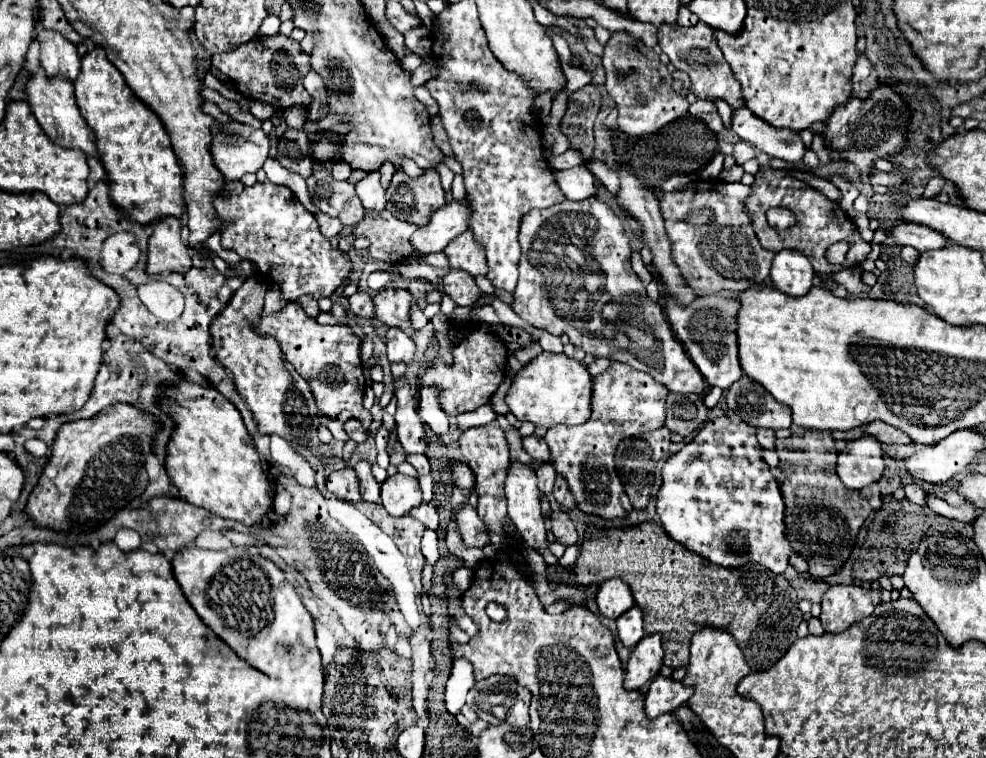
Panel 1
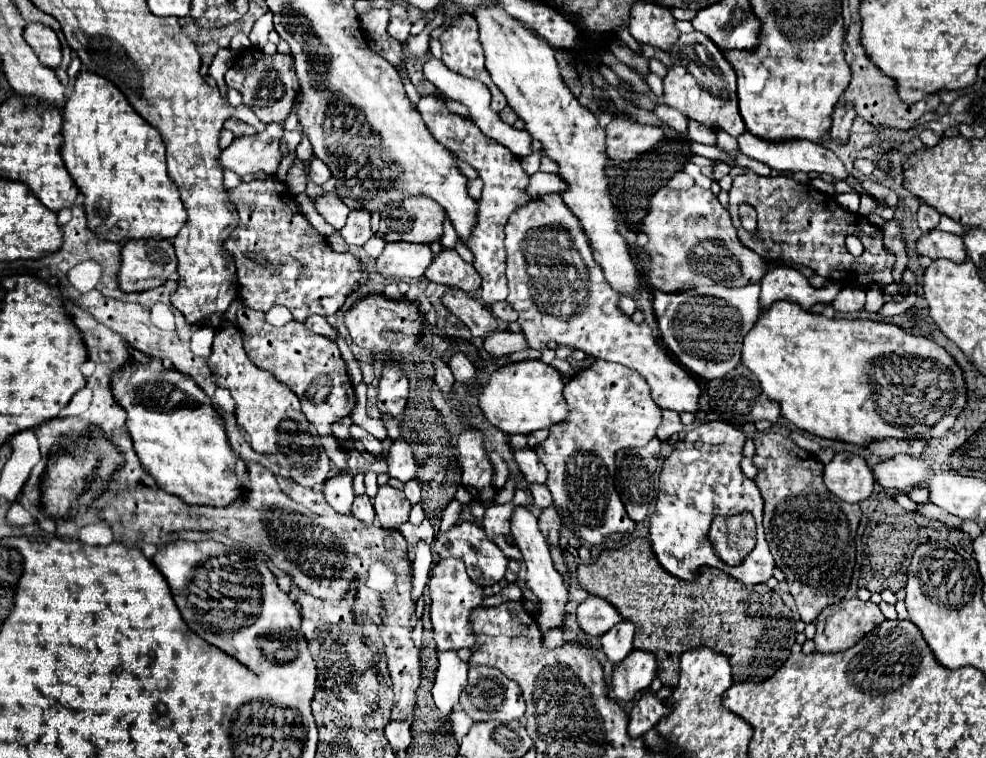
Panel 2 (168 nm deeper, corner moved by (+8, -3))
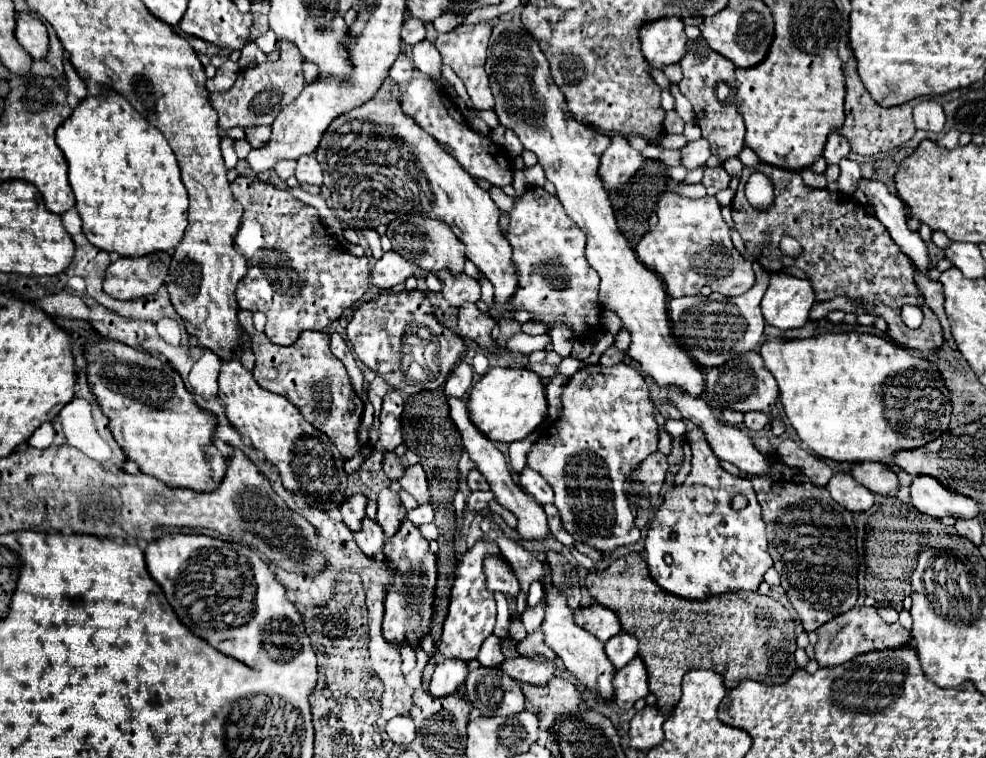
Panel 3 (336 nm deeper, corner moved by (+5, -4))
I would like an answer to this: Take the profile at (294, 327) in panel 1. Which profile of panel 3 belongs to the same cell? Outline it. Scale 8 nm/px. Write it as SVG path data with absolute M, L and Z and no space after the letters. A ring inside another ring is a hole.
M239 312L239 324L251 336L251 348L257 356L253 376L261 388L283 394L289 398L303 414L303 418L313 424L317 430L329 436L345 460L353 458L361 448L357 440L357 428L363 414L363 402L353 392L347 370L329 350L329 334L307 330L291 346L271 344L263 332L257 332L253 326L253 312Z

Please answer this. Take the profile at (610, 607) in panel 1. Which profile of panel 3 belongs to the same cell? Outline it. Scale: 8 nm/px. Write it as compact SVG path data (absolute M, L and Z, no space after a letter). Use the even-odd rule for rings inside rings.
M601 604L579 608L575 612L575 622L587 632L591 632L595 638L599 638L601 642L607 642L609 638L621 632L619 618L609 608L603 608Z

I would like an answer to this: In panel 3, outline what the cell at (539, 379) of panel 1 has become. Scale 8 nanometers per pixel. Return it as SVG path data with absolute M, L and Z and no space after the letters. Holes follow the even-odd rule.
M489 368L471 388L467 408L471 422L493 442L517 442L527 438L547 418L549 402L541 376L527 368Z

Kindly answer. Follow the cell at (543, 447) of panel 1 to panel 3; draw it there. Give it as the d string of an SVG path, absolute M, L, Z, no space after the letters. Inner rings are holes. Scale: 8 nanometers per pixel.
M525 468L521 472L521 486L525 488L525 492L529 492L539 504L547 504L553 502L553 488L547 484L547 480L543 480L543 476L539 476L533 468Z

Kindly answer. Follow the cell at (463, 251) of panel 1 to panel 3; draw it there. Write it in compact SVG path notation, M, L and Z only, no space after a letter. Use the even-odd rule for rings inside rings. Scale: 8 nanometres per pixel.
M443 270L443 272L437 272L437 278L443 284L441 294L451 306L461 306L465 302L477 302L481 298L479 282L467 274L451 276L451 272Z

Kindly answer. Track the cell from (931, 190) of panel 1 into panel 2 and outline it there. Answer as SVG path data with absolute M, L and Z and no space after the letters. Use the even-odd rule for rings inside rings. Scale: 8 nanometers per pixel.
M920 205L920 209L918 209L918 223L920 223L920 229L924 233L928 233L928 231L932 231L932 229L938 227L940 213L936 209L928 207L928 205Z

